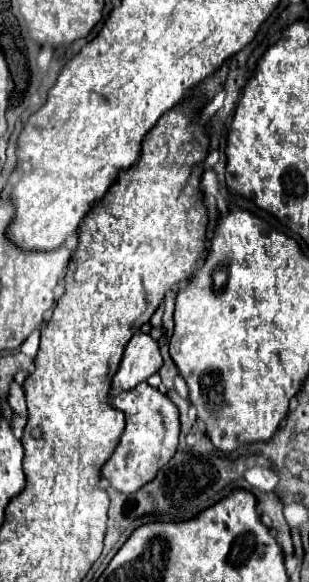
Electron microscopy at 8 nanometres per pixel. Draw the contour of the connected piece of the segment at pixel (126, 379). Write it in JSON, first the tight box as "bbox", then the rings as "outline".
{"bbox":[111,332,163,392],"outline":[[[137,332],[121,358],[119,370],[113,376],[111,382],[111,392],[125,392],[125,390],[133,390],[139,382],[147,380],[149,376],[153,376],[155,372],[159,372],[163,360],[159,354],[159,346],[157,342],[143,332]]]}

